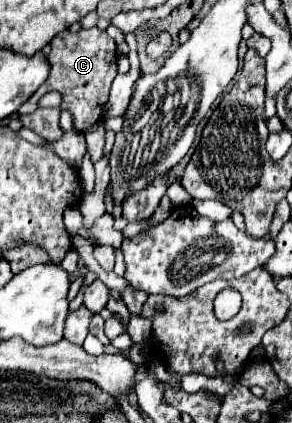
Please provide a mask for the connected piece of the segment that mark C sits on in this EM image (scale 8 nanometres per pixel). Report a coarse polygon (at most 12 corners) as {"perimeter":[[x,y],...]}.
{"perimeter":[[103,30],[51,40],[49,78],[19,108],[61,92],[75,130],[105,116],[117,76],[115,40]]}

